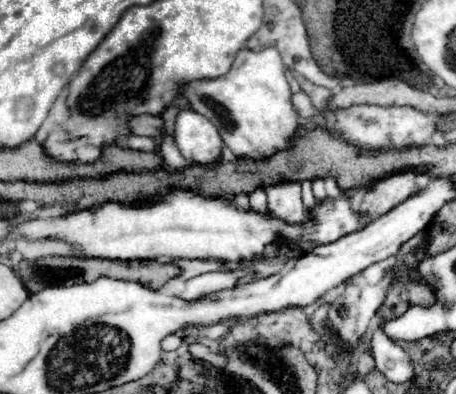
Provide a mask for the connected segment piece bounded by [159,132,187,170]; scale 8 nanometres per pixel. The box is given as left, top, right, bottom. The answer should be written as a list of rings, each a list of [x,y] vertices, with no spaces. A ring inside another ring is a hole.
[[[161,134],[161,142],[159,142],[159,154],[163,158],[163,162],[169,166],[169,170],[179,170],[187,166],[187,160],[181,156],[179,148],[175,146],[175,140],[171,134]]]

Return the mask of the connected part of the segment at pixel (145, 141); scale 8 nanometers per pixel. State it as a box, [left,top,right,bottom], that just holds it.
[125,134,155,150]

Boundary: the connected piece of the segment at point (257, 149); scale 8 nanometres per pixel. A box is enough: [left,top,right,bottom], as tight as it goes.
[181,48,299,158]

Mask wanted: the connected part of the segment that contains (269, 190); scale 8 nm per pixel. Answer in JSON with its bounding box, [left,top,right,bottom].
[265,180,305,224]

